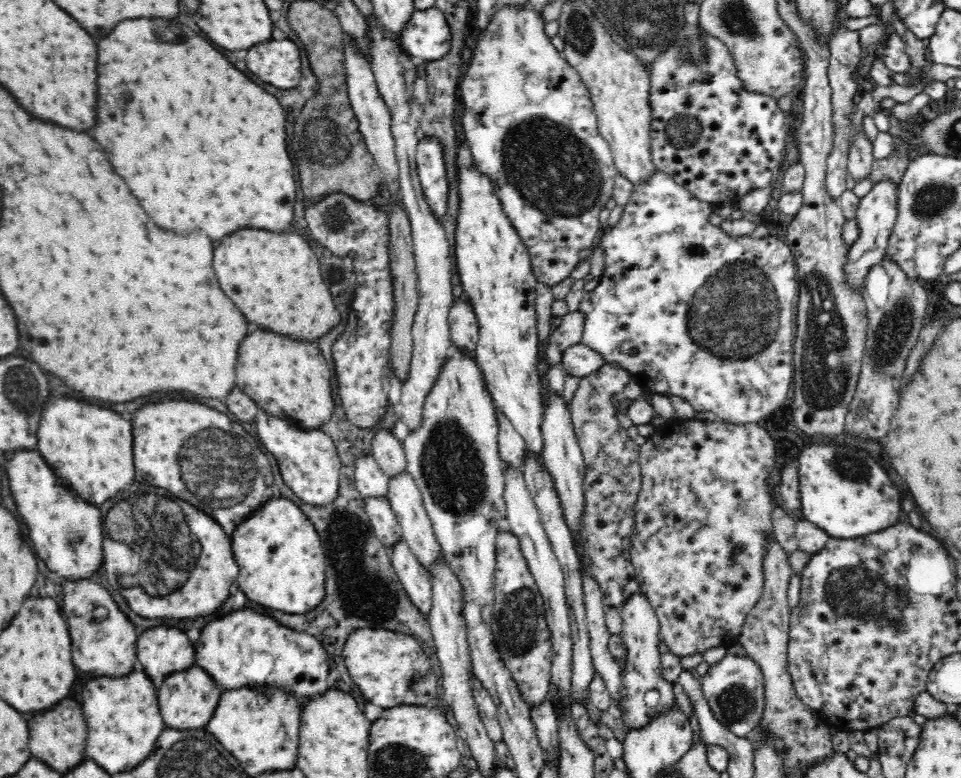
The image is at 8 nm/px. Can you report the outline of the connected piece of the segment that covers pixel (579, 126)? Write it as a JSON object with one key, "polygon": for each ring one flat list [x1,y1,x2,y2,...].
{"polygon":[[529,4,523,7,504,7,494,15,488,28,478,39,468,70,466,70,466,74,464,74,460,82,459,91,461,92,460,97,464,104,461,126,464,129,464,135,466,135,465,140,468,141,468,146,471,150,473,164,476,165,476,169,482,175,486,174,486,177,496,186,492,193,500,201,500,208,504,211,504,215,508,217,514,232,518,233,518,237,526,245,536,280,552,288,570,276,572,270,580,262,581,250,585,248,594,249,596,247,600,234,603,231,603,227,598,221,598,215,605,208,608,200,613,198,612,189,617,170,614,166,608,141,600,135,597,129,597,118,592,108,590,91,588,91,586,85,580,79,576,69,572,68,563,55,556,51,556,48,550,43,550,37,544,33,543,17,540,17]]}

